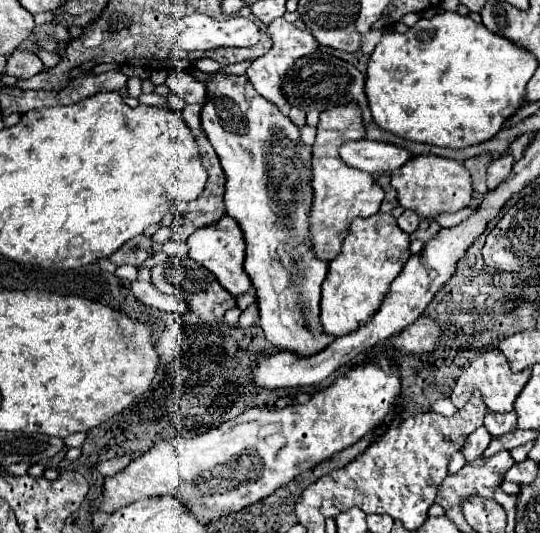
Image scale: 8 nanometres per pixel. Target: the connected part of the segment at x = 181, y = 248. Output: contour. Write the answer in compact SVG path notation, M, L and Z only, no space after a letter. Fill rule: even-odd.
M168 241L164 243L164 251L168 255L176 255L176 257L186 257L188 255L188 245L186 243L178 243L178 241Z

